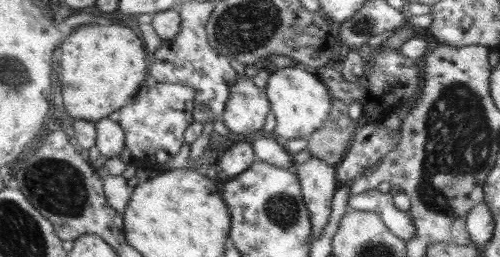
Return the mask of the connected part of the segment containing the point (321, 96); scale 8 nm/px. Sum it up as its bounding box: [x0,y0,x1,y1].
[264,65,333,140]

